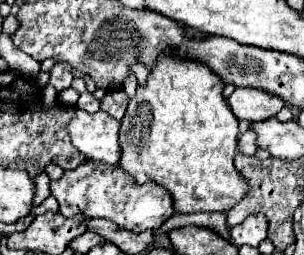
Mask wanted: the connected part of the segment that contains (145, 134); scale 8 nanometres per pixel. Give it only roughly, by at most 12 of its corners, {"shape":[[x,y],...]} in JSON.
{"shape":[[175,49],[129,99],[121,161],[177,213],[229,211],[237,117]]}

